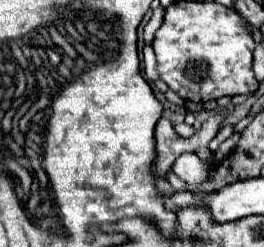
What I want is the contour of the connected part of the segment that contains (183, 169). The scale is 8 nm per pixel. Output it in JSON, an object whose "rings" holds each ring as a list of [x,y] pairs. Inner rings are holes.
{"rings":[[[183,153],[173,163],[173,173],[191,185],[201,185],[207,181],[207,169],[211,165],[205,165],[195,153]]]}

